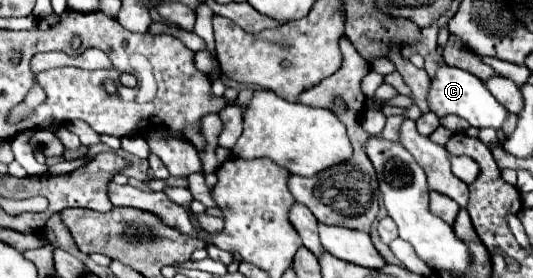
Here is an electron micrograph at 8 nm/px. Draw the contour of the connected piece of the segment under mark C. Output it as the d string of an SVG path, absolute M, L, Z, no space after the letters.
M443 65L437 69L435 79L431 81L431 91L429 91L429 107L431 111L435 111L439 117L447 115L447 113L455 113L459 117L463 117L465 121L469 121L469 125L473 127L491 127L491 129L503 129L505 121L509 119L509 111L505 111L505 107L501 107L501 103L497 103L497 99L489 93L489 89L485 87L485 83L463 71L463 69L453 69L449 65Z

